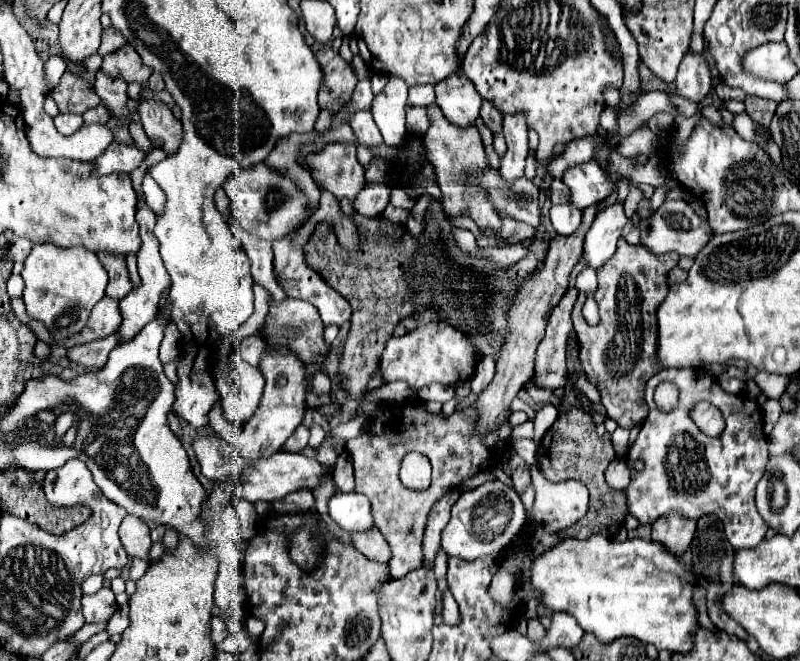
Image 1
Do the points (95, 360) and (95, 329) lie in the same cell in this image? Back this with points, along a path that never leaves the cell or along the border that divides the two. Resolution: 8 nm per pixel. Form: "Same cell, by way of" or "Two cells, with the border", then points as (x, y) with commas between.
Two cells, with the border (68, 350), (77, 345), (84, 345), (97, 339), (104, 339), (106, 336), (111, 335), (111, 333), (117, 332)

